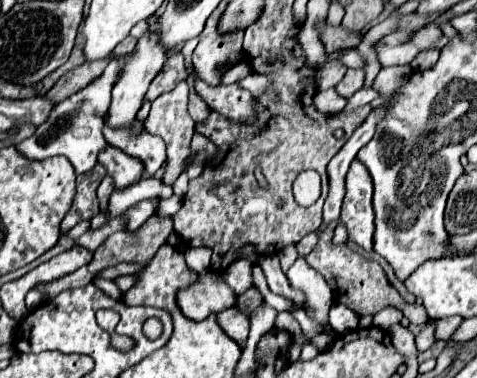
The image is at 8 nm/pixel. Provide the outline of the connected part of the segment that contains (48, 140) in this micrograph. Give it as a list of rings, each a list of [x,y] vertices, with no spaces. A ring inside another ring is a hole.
[[[128,52],[124,56],[112,56],[106,70],[98,78],[94,78],[86,88],[68,96],[62,104],[56,104],[52,108],[52,114],[48,116],[48,120],[44,124],[40,124],[30,138],[16,144],[16,148],[22,154],[26,154],[26,158],[32,158],[32,160],[46,160],[46,158],[62,154],[72,162],[76,174],[92,170],[92,166],[98,162],[98,154],[106,148],[106,138],[102,134],[100,122],[104,120],[104,114],[108,110],[110,92],[112,92],[114,84],[118,82],[122,66],[130,60],[130,56],[132,56],[132,52]]]

